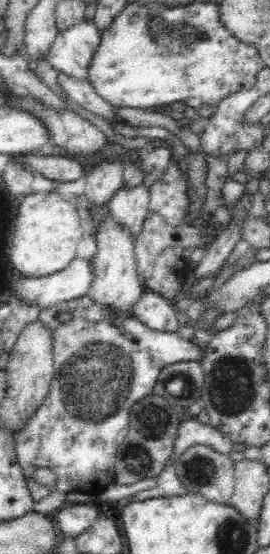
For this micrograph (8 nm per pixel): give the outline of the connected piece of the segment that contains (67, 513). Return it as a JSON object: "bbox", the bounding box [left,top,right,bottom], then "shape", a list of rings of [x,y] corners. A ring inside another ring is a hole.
{"bbox":[53,501,98,537],"shape":[[[66,501],[53,518],[64,536],[76,537],[98,517],[97,514],[92,504]]]}

